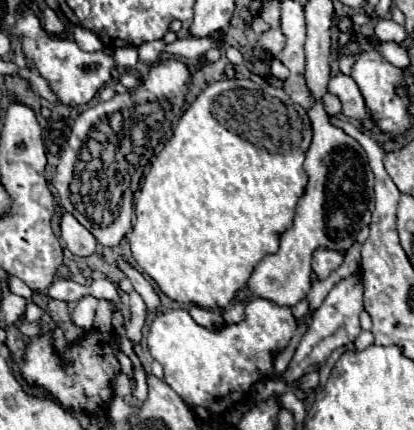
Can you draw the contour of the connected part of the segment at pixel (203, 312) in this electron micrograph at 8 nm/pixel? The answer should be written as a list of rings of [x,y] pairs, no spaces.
[[[192,306],[192,308],[190,308],[190,314],[194,316],[194,320],[196,320],[198,324],[202,324],[202,326],[206,326],[206,328],[222,328],[222,326],[224,326],[224,320],[222,320],[220,312]]]

